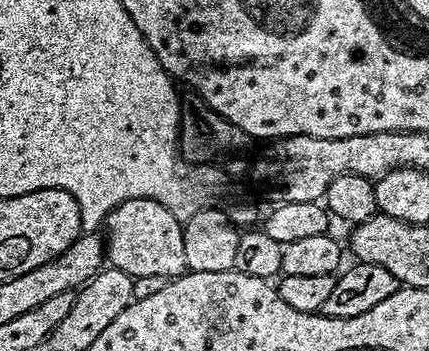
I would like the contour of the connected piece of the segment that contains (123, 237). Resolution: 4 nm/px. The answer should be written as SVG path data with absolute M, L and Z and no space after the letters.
M141 198L120 204L104 223L104 245L109 265L133 279L140 276L164 276L168 280L179 278L187 273L183 225L183 219L168 212L168 208L156 200Z

